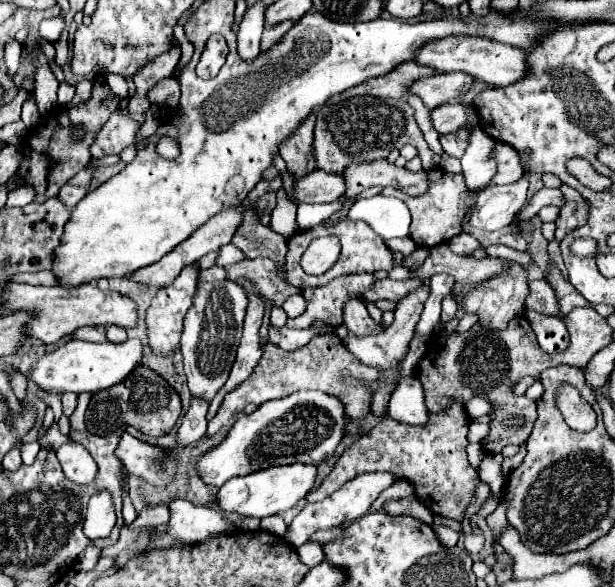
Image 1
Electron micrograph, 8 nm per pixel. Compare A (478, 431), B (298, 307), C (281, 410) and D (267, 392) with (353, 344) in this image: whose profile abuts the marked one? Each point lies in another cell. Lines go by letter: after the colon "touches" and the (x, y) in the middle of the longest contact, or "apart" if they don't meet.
A: apart
B: apart
C: apart
D: touches (359, 359)

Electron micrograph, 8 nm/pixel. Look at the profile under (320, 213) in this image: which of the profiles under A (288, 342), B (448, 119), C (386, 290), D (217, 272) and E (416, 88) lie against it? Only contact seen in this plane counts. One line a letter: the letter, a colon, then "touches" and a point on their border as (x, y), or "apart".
A: apart
B: apart
C: apart
D: apart
E: apart

